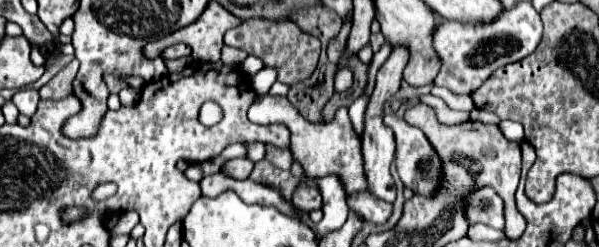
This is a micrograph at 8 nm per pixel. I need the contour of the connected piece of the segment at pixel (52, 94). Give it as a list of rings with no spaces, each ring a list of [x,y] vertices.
[[[72,60],[68,66],[64,66],[46,86],[40,88],[40,98],[42,100],[58,100],[68,94],[72,94],[72,80],[78,72],[78,60]]]

